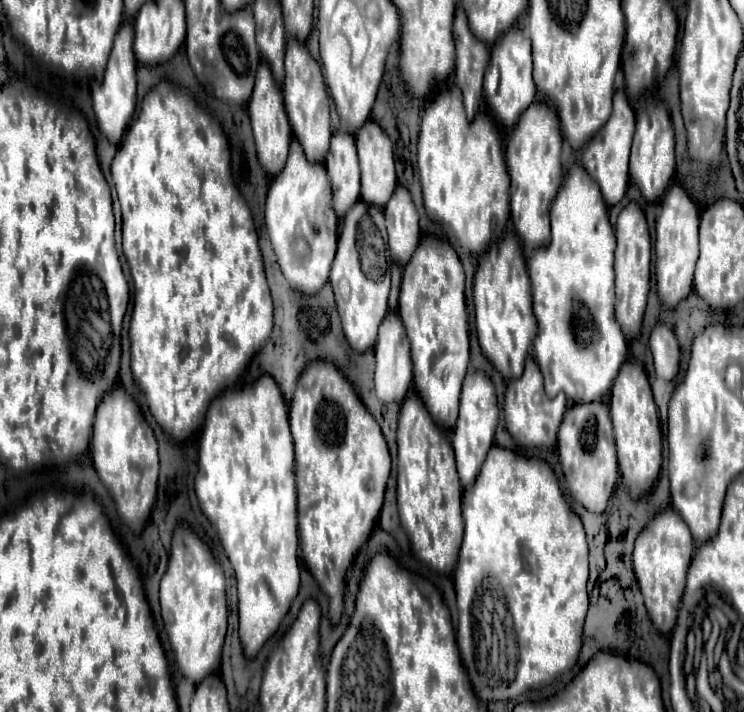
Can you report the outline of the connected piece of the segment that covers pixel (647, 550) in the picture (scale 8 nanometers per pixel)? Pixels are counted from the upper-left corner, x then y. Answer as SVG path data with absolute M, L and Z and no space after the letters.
M664 508L662 512L658 512L636 538L634 556L632 556L636 580L640 584L648 616L652 618L654 626L662 634L668 634L676 624L678 604L686 586L686 570L690 564L692 552L694 552L692 534L688 532L688 526L684 524L684 520L680 520L680 514L674 512L672 508Z

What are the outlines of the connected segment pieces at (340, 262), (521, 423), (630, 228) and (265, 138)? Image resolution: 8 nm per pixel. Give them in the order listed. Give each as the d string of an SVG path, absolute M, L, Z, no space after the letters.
M358 200L348 210L344 220L340 222L338 252L336 252L336 260L332 264L332 270L330 270L330 282L334 288L334 296L336 296L336 304L338 304L338 312L340 312L340 320L344 326L346 340L358 352L366 352L366 350L374 348L376 336L378 336L378 326L388 312L388 292L390 292L388 280L382 280L382 282L370 280L370 278L366 278L366 274L360 268L358 248L356 248L356 228L358 228L360 218L368 212L368 208L370 208L368 204Z
M530 356L526 360L524 374L520 378L514 378L508 388L506 388L506 398L504 398L504 418L508 432L512 438L526 448L550 448L556 444L556 432L560 426L560 420L566 412L566 396L560 392L554 400L550 400L544 392L544 378L540 368L536 368L534 358Z
M630 202L618 216L616 222L616 252L614 252L614 270L616 270L616 320L622 326L624 334L628 338L634 338L640 332L642 316L646 308L646 298L650 292L650 234L646 216L640 204Z
M264 60L260 62L260 68L256 72L256 86L254 86L254 94L248 102L248 112L250 112L250 120L252 120L252 130L254 130L254 142L256 142L256 152L258 152L258 160L262 164L262 168L270 174L276 176L288 158L288 144L292 138L292 128L288 124L288 116L284 112L284 96L280 86L276 84L272 70L268 68L268 64L264 64Z

